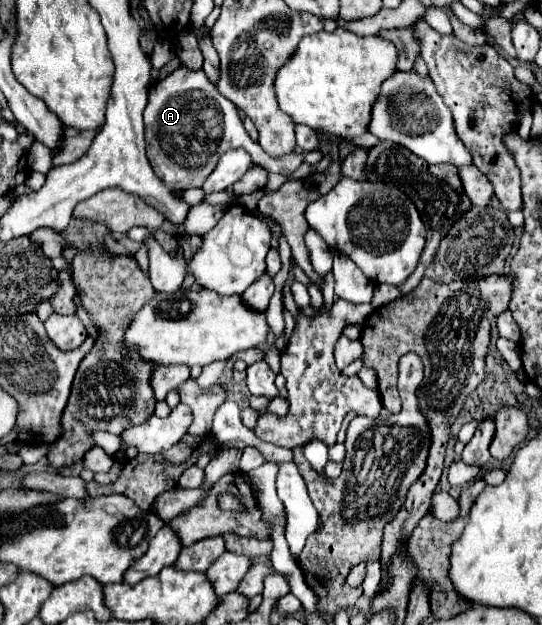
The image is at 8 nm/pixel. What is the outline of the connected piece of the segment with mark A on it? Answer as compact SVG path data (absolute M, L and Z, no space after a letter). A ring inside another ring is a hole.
M180 65L176 71L172 71L166 79L160 83L154 83L148 89L148 105L144 109L144 125L146 125L146 151L148 161L152 163L152 169L156 175L164 181L166 187L176 189L188 189L188 187L202 187L206 177L214 171L218 159L228 151L236 147L244 147L257 164L266 167L271 173L289 176L295 172L303 162L303 158L309 152L319 147L314 131L306 125L295 125L296 143L303 149L302 154L287 154L281 158L272 158L258 143L254 143L240 117L236 105L232 105L224 95L218 93L216 85L210 83L210 79L204 75L202 69L190 69L186 65ZM196 127L202 127L206 133L204 141L198 141L198 137L192 137Z

